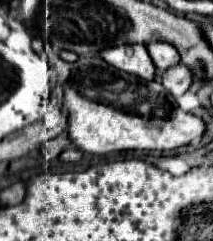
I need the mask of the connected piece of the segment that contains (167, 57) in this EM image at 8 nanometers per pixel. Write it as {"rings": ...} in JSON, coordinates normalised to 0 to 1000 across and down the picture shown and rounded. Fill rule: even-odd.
{"rings":[[[704,178],[704,187],[685,187],[685,203],[695,203],[723,270],[742,286],[761,286],[761,295],[845,253],[845,228],[826,220],[826,203],[808,187],[789,187],[789,178]]]}

